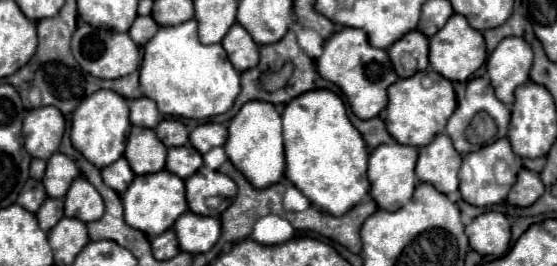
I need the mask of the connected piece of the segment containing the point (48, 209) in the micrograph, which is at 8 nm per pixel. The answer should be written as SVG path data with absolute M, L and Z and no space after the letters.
M47 197L43 201L43 207L39 207L39 211L35 213L37 221L39 221L39 227L43 231L51 231L51 227L63 219L63 201L61 199L51 199Z

